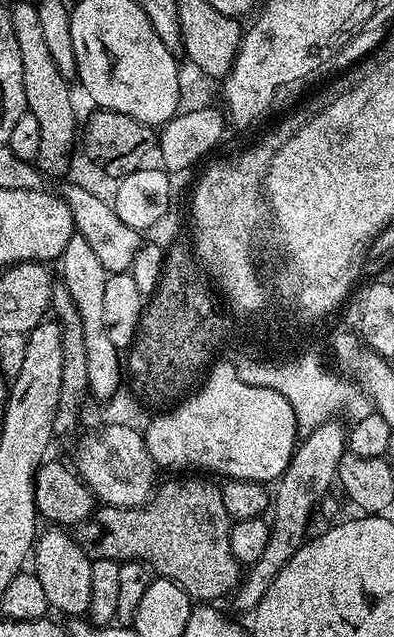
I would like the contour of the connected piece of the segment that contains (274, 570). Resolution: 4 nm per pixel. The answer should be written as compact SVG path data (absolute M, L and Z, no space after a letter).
M331 420L320 424L315 430L309 431L295 445L294 455L286 471L277 479L272 490L272 513L269 515L270 539L268 548L243 573L238 587L234 589L232 601L238 610L253 611L255 606L264 600L264 592L272 588L272 580L284 568L288 560L292 560L294 553L308 541L306 529L310 526L310 513L319 509L320 503L327 497L330 485L335 485L340 460L348 452L348 430L341 421Z

